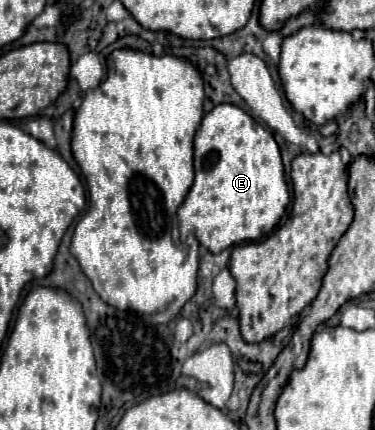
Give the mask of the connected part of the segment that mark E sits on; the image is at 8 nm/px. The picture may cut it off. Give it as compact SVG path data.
M221 103L213 107L201 121L199 131L193 139L193 161L195 161L195 181L177 209L179 217L179 231L181 235L193 233L197 241L207 247L211 253L221 253L223 249L243 243L243 241L261 241L265 239L281 215L289 205L289 189L283 177L283 163L279 145L273 139L273 133L253 121L243 109Z

